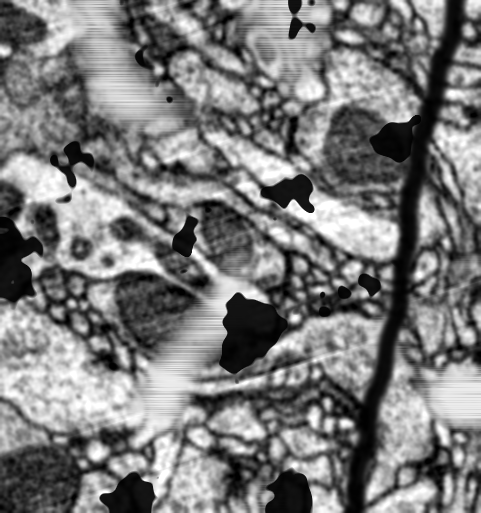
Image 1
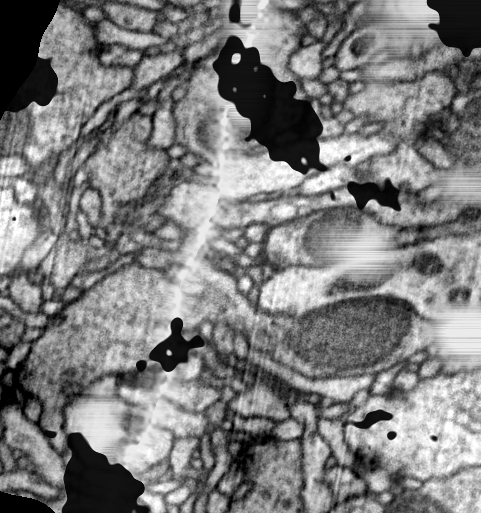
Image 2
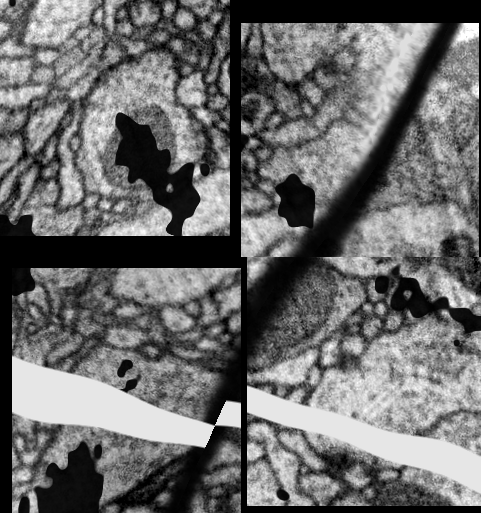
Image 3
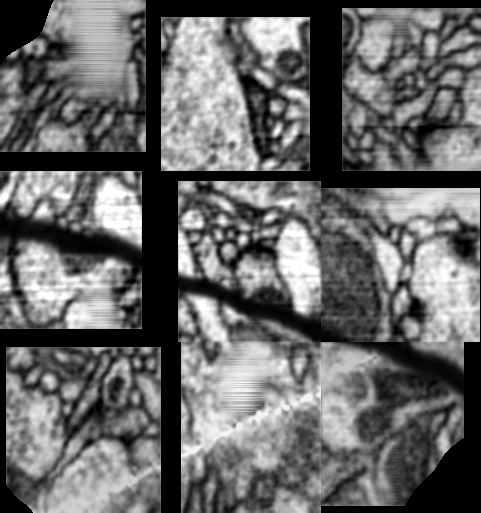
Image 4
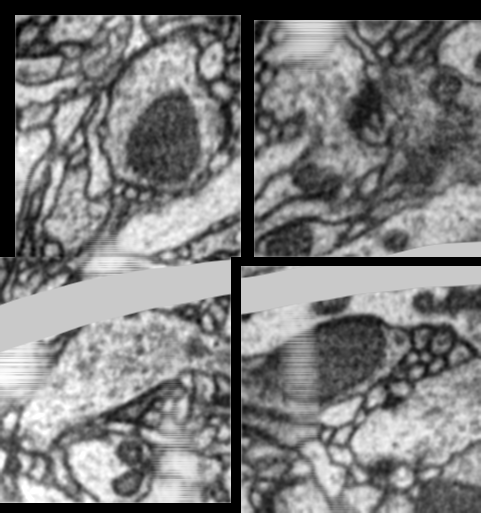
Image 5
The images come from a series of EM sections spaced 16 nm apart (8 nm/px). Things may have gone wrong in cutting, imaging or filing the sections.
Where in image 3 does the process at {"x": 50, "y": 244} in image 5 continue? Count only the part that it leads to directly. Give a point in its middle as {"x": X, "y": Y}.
{"x": 37, "y": 296}

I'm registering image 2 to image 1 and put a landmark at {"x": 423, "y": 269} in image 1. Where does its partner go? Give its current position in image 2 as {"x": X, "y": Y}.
{"x": 92, "y": 211}

